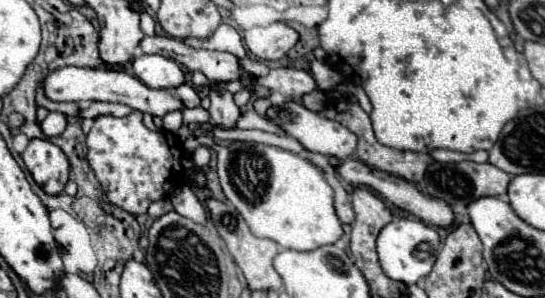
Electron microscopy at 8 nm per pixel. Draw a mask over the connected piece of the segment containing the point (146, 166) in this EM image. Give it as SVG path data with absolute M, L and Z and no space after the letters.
M140 112L124 118L98 116L86 136L86 158L92 166L108 200L130 214L146 214L150 202L170 196L184 184L184 166L180 164L184 150L176 136L160 130L148 130Z

